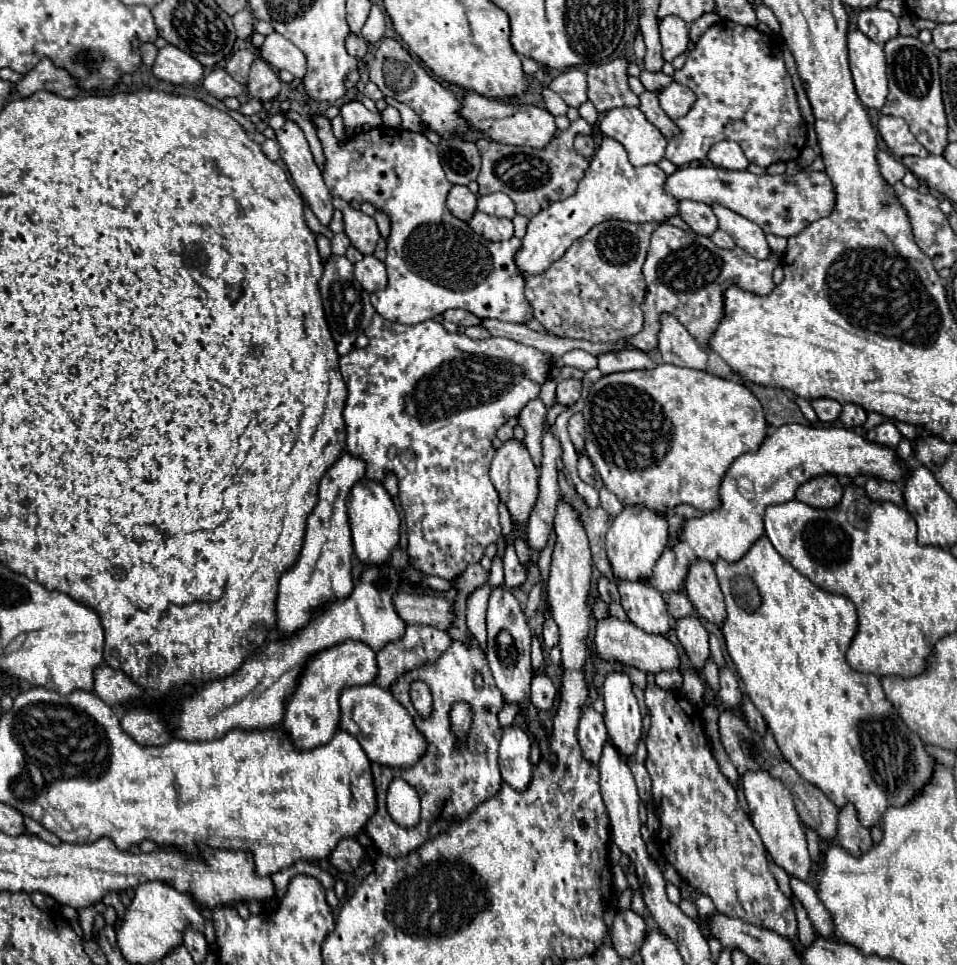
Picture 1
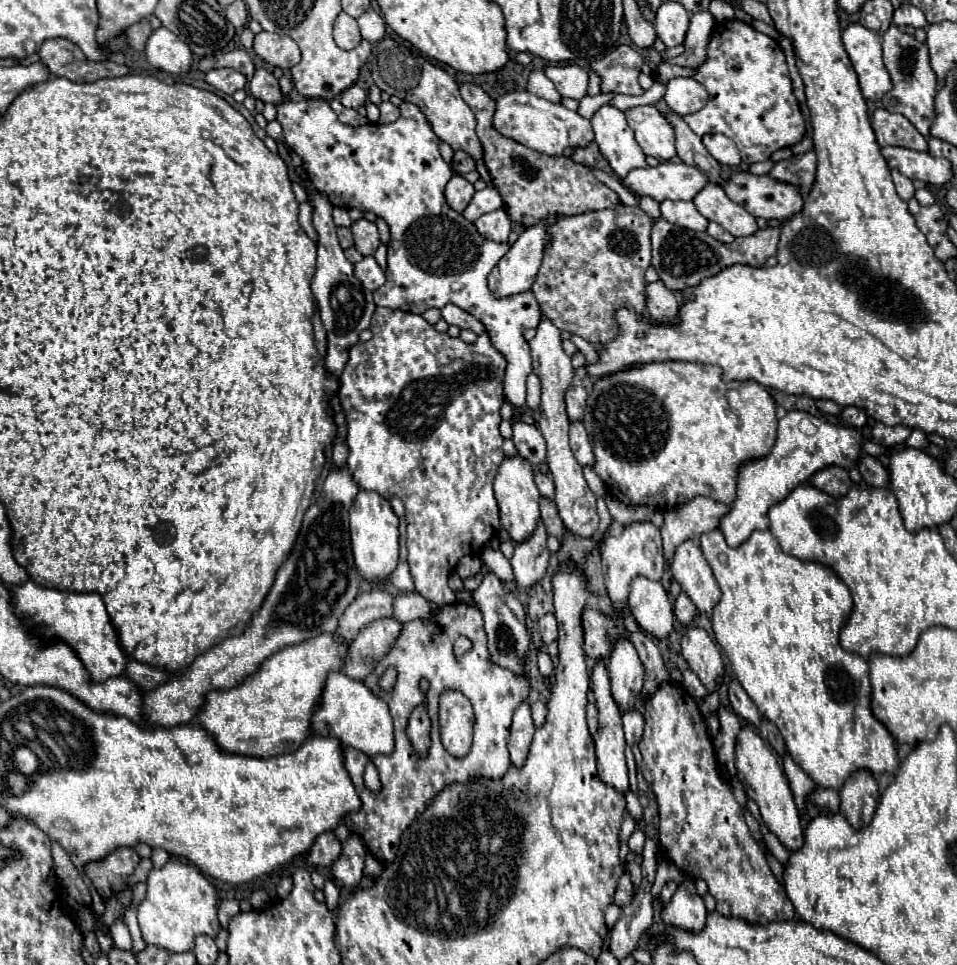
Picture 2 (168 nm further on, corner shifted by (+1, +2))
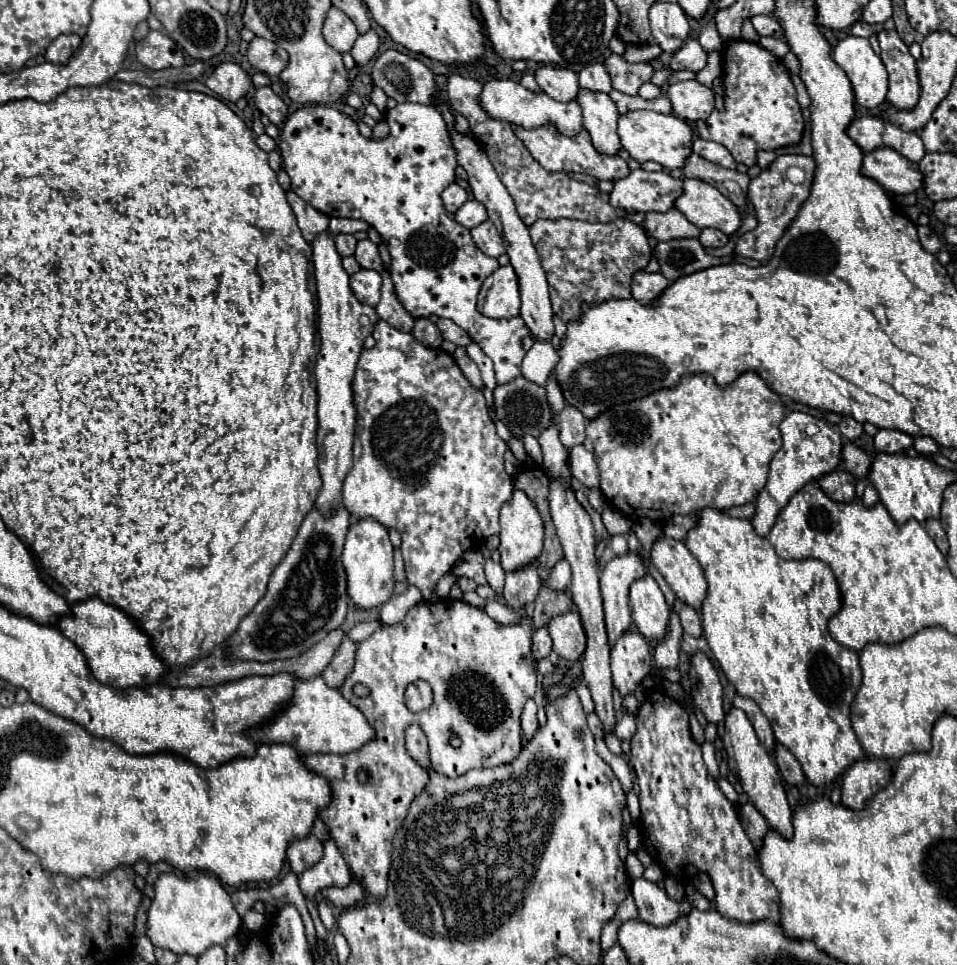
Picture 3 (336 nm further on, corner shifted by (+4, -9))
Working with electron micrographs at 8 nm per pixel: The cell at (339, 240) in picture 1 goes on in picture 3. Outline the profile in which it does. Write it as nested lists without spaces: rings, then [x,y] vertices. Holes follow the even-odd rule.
[[[335,235],[335,245],[337,245],[337,251],[341,257],[349,257],[349,255],[353,255],[357,241],[353,235]]]

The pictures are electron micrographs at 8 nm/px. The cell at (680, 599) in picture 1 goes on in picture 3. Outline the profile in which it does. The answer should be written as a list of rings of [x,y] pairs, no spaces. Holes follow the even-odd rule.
[[[685,605],[685,607],[681,609],[679,617],[681,617],[681,627],[683,627],[683,631],[685,631],[687,635],[691,635],[691,637],[701,637],[701,635],[703,635],[699,615],[697,615],[697,611],[695,611],[693,607]]]

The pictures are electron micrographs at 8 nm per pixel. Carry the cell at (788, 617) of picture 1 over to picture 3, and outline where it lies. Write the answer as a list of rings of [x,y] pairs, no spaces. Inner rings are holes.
[[[717,509],[699,511],[699,527],[691,529],[685,545],[701,563],[709,591],[703,603],[703,635],[729,683],[741,697],[753,699],[769,719],[775,739],[801,763],[815,787],[827,787],[851,763],[865,759],[853,723],[851,705],[861,687],[859,655],[831,639],[827,623],[841,609],[841,591],[833,571],[819,559],[785,561],[777,557],[767,539],[759,537],[749,519],[733,519]]]

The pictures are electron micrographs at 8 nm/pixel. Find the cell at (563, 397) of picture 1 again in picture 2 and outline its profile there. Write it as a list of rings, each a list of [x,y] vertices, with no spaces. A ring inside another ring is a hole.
[[[570,386],[566,392],[566,410],[570,422],[578,422],[584,418],[584,408],[586,408],[586,390],[582,386]]]

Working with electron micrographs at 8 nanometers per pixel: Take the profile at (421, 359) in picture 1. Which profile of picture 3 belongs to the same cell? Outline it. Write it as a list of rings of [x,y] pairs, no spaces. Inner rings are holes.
[[[381,319],[377,321],[377,325],[373,329],[373,337],[377,343],[373,349],[361,351],[361,357],[359,357],[357,369],[355,369],[355,379],[353,379],[353,403],[357,409],[357,425],[355,425],[355,441],[353,441],[353,461],[355,463],[353,463],[353,469],[347,473],[345,483],[343,483],[343,505],[357,519],[373,517],[381,525],[395,527],[401,531],[401,537],[403,537],[401,553],[403,553],[403,561],[405,561],[407,583],[415,585],[421,591],[423,601],[433,603],[433,601],[441,601],[441,597],[435,593],[437,581],[453,569],[453,565],[461,559],[461,555],[465,551],[471,551],[471,549],[479,549],[487,537],[499,535],[499,509],[513,495],[511,477],[503,469],[503,453],[507,451],[507,445],[495,433],[495,423],[487,411],[483,389],[477,389],[467,381],[467,377],[461,373],[459,365],[455,363],[453,355],[449,355],[441,349],[425,347],[419,341],[415,341],[413,333],[403,333]]]

